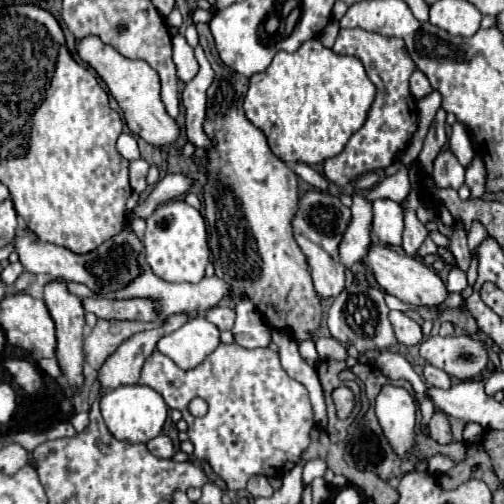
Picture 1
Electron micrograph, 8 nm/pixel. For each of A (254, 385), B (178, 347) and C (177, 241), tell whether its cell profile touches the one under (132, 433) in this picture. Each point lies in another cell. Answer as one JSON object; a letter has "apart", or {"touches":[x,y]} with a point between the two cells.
{"A":{"touches":[156,392]},"B":"apart","C":"apart"}

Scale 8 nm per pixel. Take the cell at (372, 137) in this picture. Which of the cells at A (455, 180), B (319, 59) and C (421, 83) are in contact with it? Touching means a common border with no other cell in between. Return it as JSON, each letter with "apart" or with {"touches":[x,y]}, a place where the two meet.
{"A":"apart","B":{"touches":[370,105]},"C":{"touches":[409,85]}}

